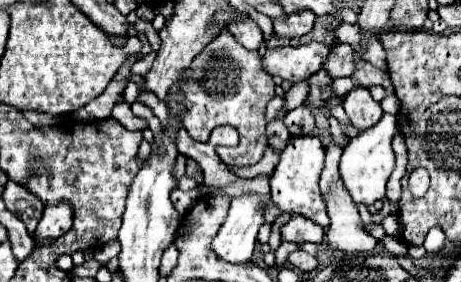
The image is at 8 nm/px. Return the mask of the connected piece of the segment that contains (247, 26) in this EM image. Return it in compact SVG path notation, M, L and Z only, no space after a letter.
M245 18L245 20L235 20L233 24L229 24L229 32L245 46L251 50L257 50L263 42L263 32L261 28L255 24L255 20Z

